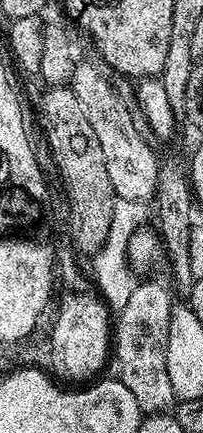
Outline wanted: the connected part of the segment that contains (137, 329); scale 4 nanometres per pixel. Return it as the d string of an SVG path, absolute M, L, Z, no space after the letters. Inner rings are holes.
M138 281L135 282L124 309L116 312L116 322L112 327L112 359L113 362L114 359L118 362L116 378L132 392L132 397L136 397L136 405L140 405L143 413L162 413L173 408L176 403L167 368L169 322L172 321L175 304L176 299L170 296L170 291L164 284Z

